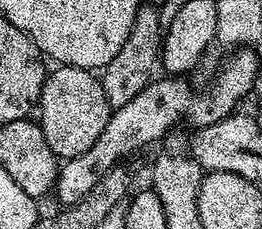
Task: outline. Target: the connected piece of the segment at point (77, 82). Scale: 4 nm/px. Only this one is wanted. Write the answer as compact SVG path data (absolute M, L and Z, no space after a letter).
M59 65L52 68L43 80L37 120L43 129L45 143L49 143L49 147L60 159L76 157L89 151L89 147L97 143L101 131L105 131L105 123L109 123L112 112L109 99L105 99L103 82L92 70Z

